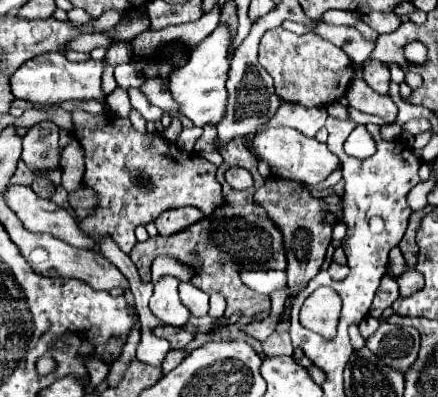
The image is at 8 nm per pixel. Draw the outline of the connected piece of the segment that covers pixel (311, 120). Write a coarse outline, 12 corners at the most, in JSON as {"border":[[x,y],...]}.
{"border":[[283,103],[263,127],[291,127],[305,137],[325,125],[323,107]]}

